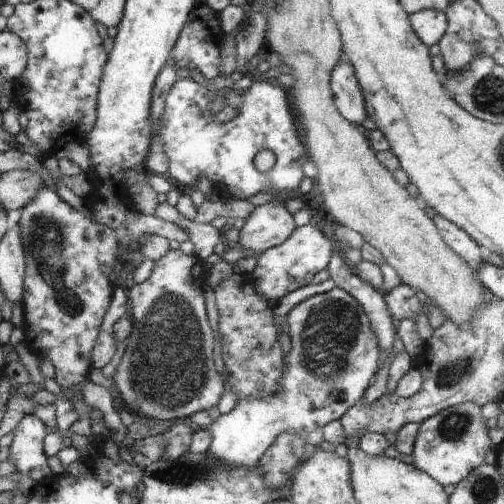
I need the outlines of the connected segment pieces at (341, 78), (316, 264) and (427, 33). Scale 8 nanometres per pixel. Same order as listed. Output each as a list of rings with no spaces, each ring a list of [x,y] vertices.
[[[343,57],[332,71],[330,88],[338,112],[348,122],[361,127],[367,117],[361,86],[352,65]]]
[[[309,224],[296,227],[282,244],[265,250],[259,255],[257,266],[252,273],[254,285],[250,286],[257,295],[265,298],[266,302],[286,296],[289,292],[312,283],[314,274],[327,267],[335,247],[334,242],[316,229],[316,226]]]
[[[426,9],[409,14],[409,21],[416,36],[427,47],[439,43],[448,24],[445,13],[434,9]]]

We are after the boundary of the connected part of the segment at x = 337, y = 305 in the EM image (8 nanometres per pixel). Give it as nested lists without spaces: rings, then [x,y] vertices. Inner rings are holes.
[[[340,287],[313,295],[293,307],[285,316],[284,327],[291,340],[291,350],[285,356],[286,368],[279,378],[281,387],[270,397],[246,397],[236,400],[236,406],[209,426],[212,441],[206,451],[211,457],[229,465],[247,469],[256,466],[262,455],[285,431],[290,431],[305,441],[316,428],[338,421],[349,408],[362,400],[364,392],[374,380],[382,363],[379,344],[371,329],[368,317],[360,303]]]

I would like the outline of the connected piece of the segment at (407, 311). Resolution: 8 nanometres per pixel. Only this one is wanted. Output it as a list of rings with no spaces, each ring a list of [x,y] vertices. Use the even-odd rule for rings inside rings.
[[[399,284],[389,295],[384,294],[389,314],[398,323],[402,319],[414,319],[423,308],[423,298],[408,284]]]

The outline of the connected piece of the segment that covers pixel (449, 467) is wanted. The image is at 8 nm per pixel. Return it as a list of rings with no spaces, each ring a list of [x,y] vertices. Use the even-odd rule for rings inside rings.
[[[466,401],[446,407],[422,421],[414,443],[412,465],[429,474],[444,487],[447,484],[456,486],[471,470],[476,470],[484,464],[486,454],[496,451],[496,445],[488,436],[489,428],[482,416],[481,408],[478,403]]]

